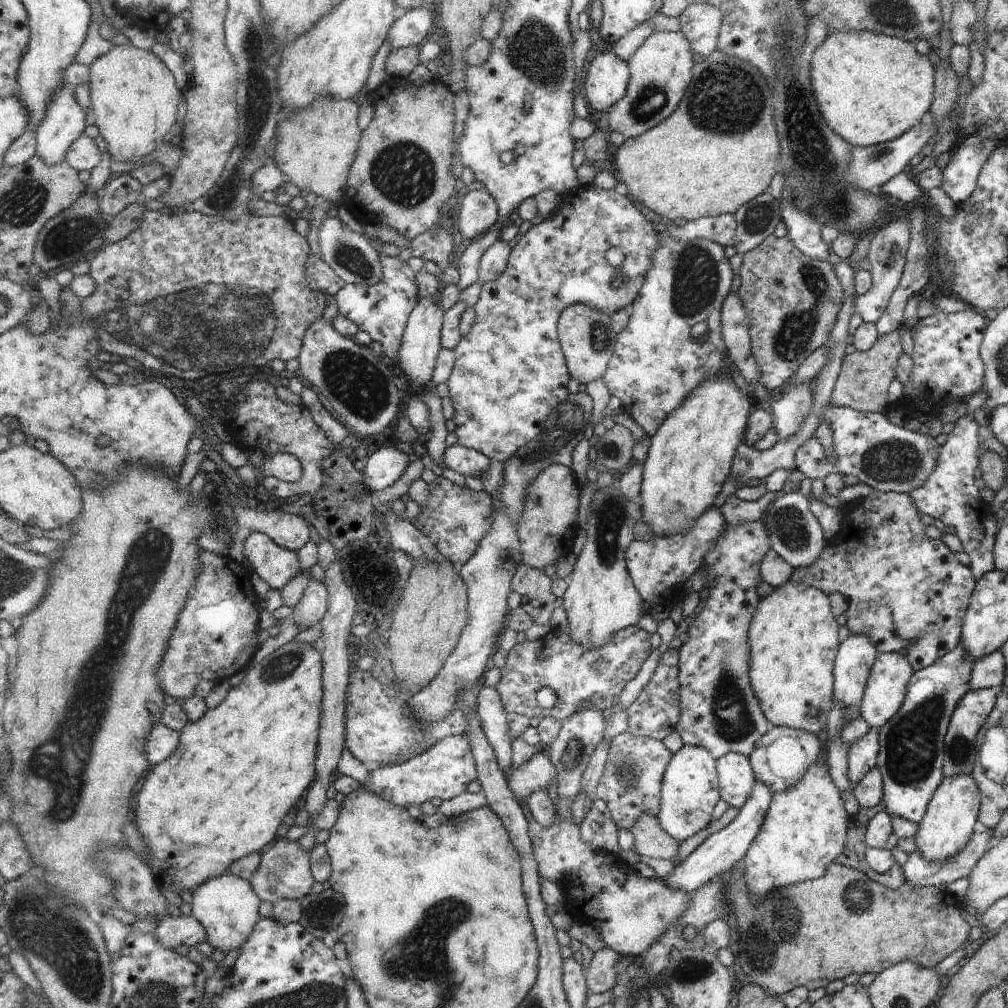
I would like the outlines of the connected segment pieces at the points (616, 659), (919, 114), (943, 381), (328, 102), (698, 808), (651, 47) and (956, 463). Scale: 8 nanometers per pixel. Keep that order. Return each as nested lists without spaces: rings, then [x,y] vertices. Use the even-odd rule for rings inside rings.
[[[631,626],[616,634],[616,638],[600,650],[588,650],[578,644],[567,628],[553,628],[546,636],[517,644],[510,652],[507,665],[501,670],[502,678],[497,690],[504,700],[510,736],[522,738],[530,728],[530,720],[554,717],[558,720],[570,720],[576,712],[584,708],[609,710],[620,704],[620,696],[626,686],[640,674],[644,662],[652,656],[654,649],[650,637],[652,634],[639,626]],[[552,688],[558,695],[556,708],[542,708],[538,702],[538,692]]]
[[[844,30],[827,34],[816,49],[810,49],[810,84],[816,106],[830,130],[855,147],[869,147],[894,140],[914,128],[929,112],[935,96],[935,63],[918,54],[915,43],[872,30]]]
[[[976,308],[917,319],[917,323],[910,328],[914,330],[914,334],[911,334],[914,348],[910,353],[910,378],[904,383],[902,397],[894,404],[904,412],[906,418],[910,420],[922,412],[938,417],[942,408],[950,402],[968,400],[983,389],[984,362],[979,350],[987,323],[985,314]],[[916,402],[927,404],[928,410],[919,410]]]
[[[323,96],[302,112],[288,114],[288,120],[280,118],[276,163],[300,189],[315,192],[323,201],[330,200],[334,204],[347,201],[346,188],[363,137],[358,118],[360,106],[357,101],[330,96]]]
[[[686,745],[675,754],[664,779],[663,805],[660,822],[679,842],[686,842],[706,828],[712,820],[712,812],[718,796],[718,778],[716,760],[712,753],[699,746]]]
[[[658,31],[654,36],[648,38],[648,42],[636,52],[636,56],[632,57],[629,64],[632,72],[632,84],[630,85],[628,96],[624,100],[620,100],[608,112],[606,118],[612,131],[620,132],[626,139],[638,138],[638,136],[646,134],[649,130],[667,121],[679,109],[679,106],[683,104],[684,98],[687,97],[688,86],[694,80],[696,53],[684,32]]]
[[[966,415],[956,421],[946,443],[940,445],[934,472],[922,484],[922,488],[916,488],[907,494],[912,498],[921,516],[928,514],[936,520],[942,520],[947,526],[956,528],[956,536],[962,543],[964,552],[970,556],[969,568],[976,581],[988,571],[995,569],[993,548],[998,532],[995,515],[988,504],[979,497],[979,489],[974,485],[974,472],[979,466],[981,453],[978,427],[978,423]]]

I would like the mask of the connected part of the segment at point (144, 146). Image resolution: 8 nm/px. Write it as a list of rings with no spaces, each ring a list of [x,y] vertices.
[[[124,47],[124,50],[127,49],[130,50],[130,56],[116,56],[116,50],[114,50],[114,52],[108,52],[106,56],[95,59],[90,64],[89,80],[92,100],[94,100],[94,112],[98,120],[96,125],[108,144],[108,152],[112,160],[136,164],[170,140],[184,113],[184,91],[178,88],[178,80],[174,72],[166,66],[162,58],[140,58],[138,52],[144,52],[143,49]]]

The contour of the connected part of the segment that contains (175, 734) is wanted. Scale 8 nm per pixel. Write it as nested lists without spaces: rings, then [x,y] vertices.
[[[162,722],[156,724],[150,734],[147,748],[153,766],[158,766],[168,758],[172,758],[180,748],[181,738],[181,731],[174,730]]]

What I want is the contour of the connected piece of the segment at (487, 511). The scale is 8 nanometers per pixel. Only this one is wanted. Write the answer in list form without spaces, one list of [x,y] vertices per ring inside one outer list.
[[[438,476],[430,485],[430,502],[421,508],[415,525],[438,546],[445,558],[459,566],[468,564],[480,550],[480,542],[494,528],[494,497],[486,490],[477,491],[469,485],[459,486]]]

